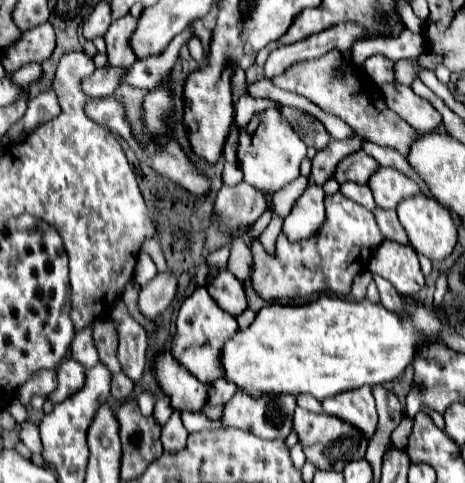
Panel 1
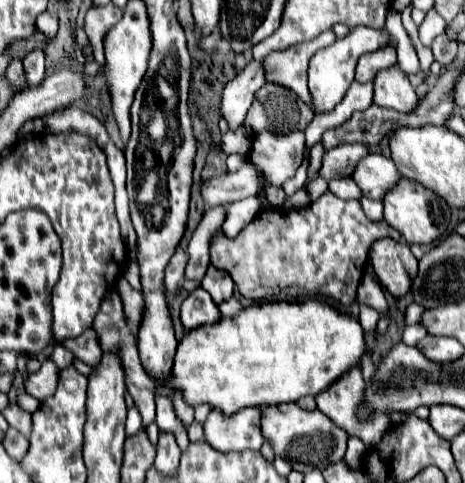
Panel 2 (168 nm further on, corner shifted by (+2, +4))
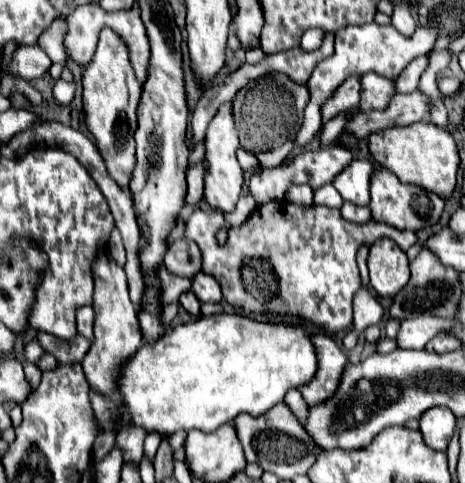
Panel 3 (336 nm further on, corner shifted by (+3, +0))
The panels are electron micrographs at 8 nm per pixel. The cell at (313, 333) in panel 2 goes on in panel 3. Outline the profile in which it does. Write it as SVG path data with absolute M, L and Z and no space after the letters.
M214 314L210 318L200 318L200 320L194 320L194 322L188 322L188 324L182 324L182 326L176 326L174 330L168 330L158 342L154 344L142 344L142 348L126 362L126 366L122 368L122 376L118 380L118 390L120 390L120 396L122 396L122 402L124 402L124 408L122 408L122 418L124 422L130 420L132 424L136 426L142 426L146 428L148 432L156 430L160 434L172 434L176 430L204 430L204 432L214 432L216 428L220 428L222 424L226 422L232 422L238 414L242 412L248 412L252 416L258 416L258 414L264 414L268 412L268 408L276 406L278 402L282 402L288 394L288 390L300 390L302 384L308 384L308 380L312 380L312 376L316 376L316 350L314 350L314 344L310 340L310 336L306 334L306 330L302 326L288 326L288 324L270 324L270 322L256 322L256 320L250 320L248 316L240 316L240 314Z

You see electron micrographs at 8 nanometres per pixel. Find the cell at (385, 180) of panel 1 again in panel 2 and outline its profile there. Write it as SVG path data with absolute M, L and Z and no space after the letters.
M369 154L355 164L351 178L361 188L363 196L367 196L371 200L381 200L381 196L393 184L397 184L401 174L397 172L391 158L385 158L379 154Z

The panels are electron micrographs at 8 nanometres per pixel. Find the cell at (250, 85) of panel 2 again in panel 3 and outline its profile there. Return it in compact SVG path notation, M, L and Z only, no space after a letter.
M232 102L224 104L220 108L220 112L216 112L216 116L212 118L208 132L206 132L206 160L210 164L208 174L204 178L204 196L208 200L210 206L218 206L224 212L234 212L236 202L240 198L240 192L246 184L244 180L244 172L236 160L236 148L240 146L240 138L236 132L236 122L232 120Z

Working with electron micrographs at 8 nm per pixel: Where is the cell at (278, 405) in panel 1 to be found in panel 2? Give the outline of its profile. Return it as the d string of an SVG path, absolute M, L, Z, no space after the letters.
M245 408L245 412L237 412L233 420L221 420L221 416L211 410L203 424L205 442L219 452L259 450L263 446L259 420L259 408Z

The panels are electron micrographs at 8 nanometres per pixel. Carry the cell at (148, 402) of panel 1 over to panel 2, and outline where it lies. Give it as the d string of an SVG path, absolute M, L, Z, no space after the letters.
M131 408L127 414L127 422L125 422L125 434L133 436L141 430L141 418L137 416L137 408Z

